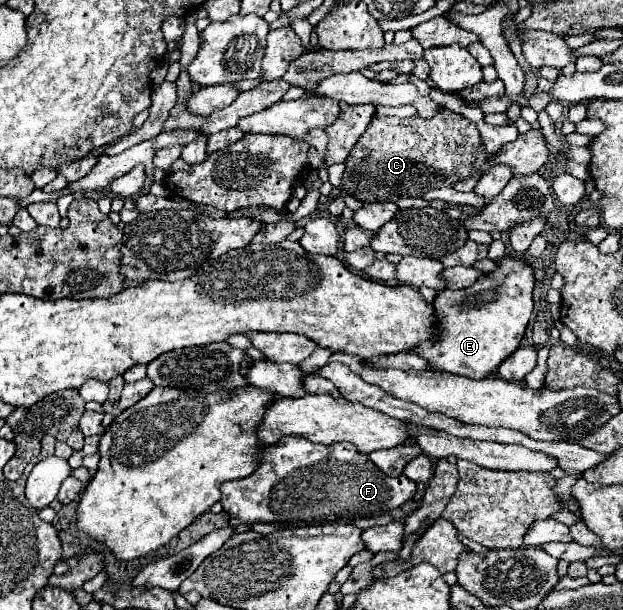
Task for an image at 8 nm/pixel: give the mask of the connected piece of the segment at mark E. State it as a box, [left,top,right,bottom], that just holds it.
[412,257,534,379]

